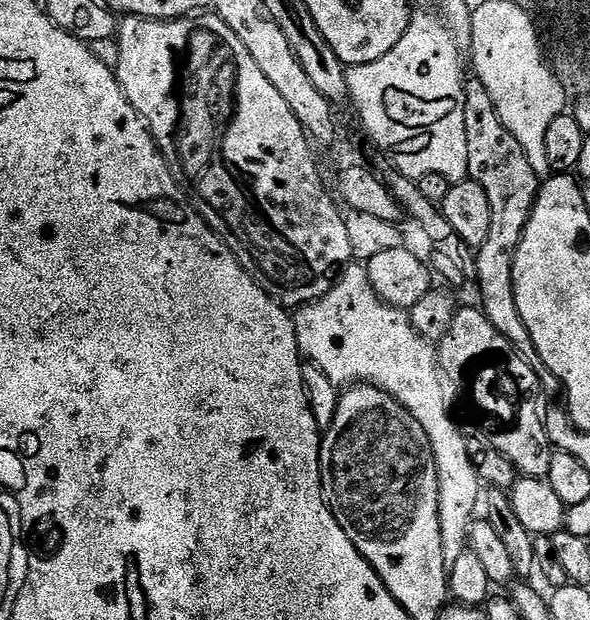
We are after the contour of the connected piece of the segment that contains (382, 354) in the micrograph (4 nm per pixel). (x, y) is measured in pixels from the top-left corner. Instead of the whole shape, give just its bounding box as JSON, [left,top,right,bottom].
[294,263,482,563]

